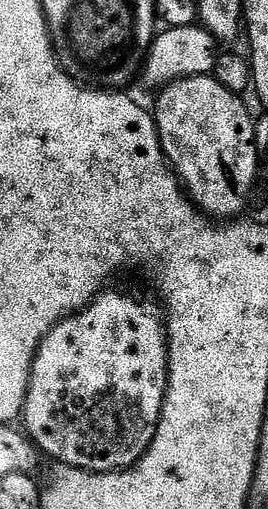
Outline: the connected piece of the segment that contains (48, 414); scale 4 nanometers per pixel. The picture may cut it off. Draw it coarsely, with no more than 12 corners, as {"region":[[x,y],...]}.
{"region":[[98,293],[33,358],[24,433],[136,466],[171,382],[162,319]]}

